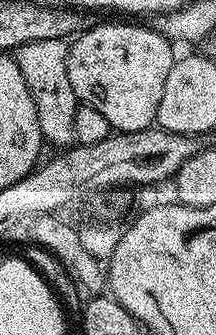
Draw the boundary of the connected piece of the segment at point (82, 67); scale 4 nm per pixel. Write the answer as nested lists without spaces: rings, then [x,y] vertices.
[[[138,21],[102,23],[88,28],[69,44],[68,81],[76,93],[79,104],[87,103],[97,109],[115,131],[143,131],[155,126],[160,109],[160,96],[164,93],[164,81],[176,58],[171,40],[153,26],[141,27]]]

